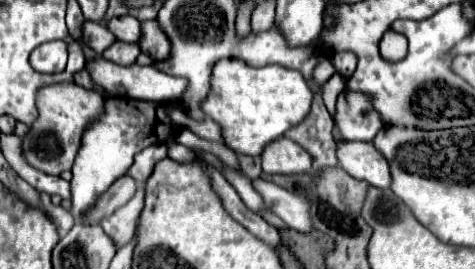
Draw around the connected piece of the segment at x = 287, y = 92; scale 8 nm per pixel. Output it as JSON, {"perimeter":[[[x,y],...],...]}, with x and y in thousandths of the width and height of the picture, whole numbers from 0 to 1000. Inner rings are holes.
{"perimeter":[[[463,219],[446,257],[442,294],[442,346],[429,375],[425,405],[438,435],[446,435],[467,472],[467,509],[476,539],[509,576],[547,576],[560,539],[589,517],[615,465],[636,457],[657,405],[661,346],[653,338],[644,294],[632,264],[606,257],[594,242],[560,242],[560,249],[531,249],[509,219]]]}

